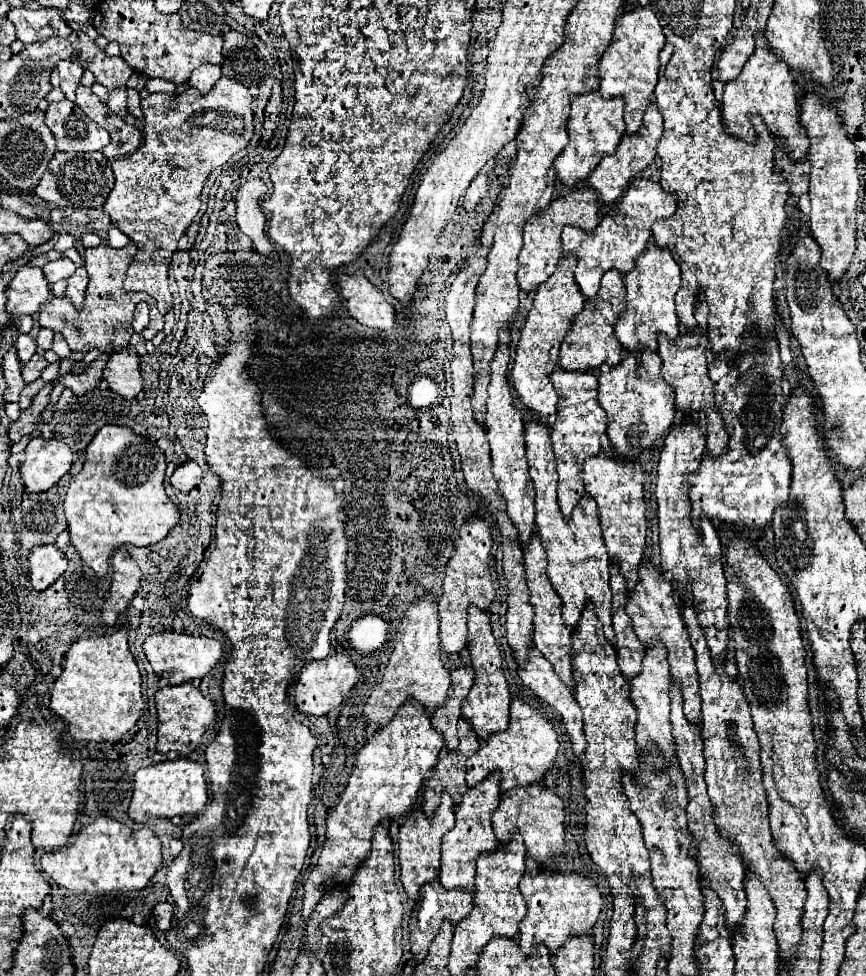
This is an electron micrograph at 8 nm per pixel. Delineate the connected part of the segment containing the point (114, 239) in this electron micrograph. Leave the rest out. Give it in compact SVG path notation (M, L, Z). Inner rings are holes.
M114 223L108 225L108 231L106 233L108 233L108 245L110 247L124 247L130 241Z

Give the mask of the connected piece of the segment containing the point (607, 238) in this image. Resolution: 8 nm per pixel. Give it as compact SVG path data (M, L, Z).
M636 179L628 185L628 191L624 197L614 205L612 215L606 215L598 227L588 235L582 229L576 227L564 227L562 231L562 245L566 247L566 253L574 253L578 257L578 265L574 271L574 279L580 285L580 291L586 299L596 297L600 291L600 279L608 269L616 269L622 275L630 273L634 269L636 259L644 253L648 247L648 239L652 233L652 225L656 221L668 219L676 213L676 201L670 193L666 193L658 183L650 179Z

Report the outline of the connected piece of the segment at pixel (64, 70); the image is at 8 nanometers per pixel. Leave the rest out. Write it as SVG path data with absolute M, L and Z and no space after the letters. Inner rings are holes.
M58 61L56 65L60 73L60 89L66 95L66 99L74 99L74 91L82 77L82 65L74 61Z

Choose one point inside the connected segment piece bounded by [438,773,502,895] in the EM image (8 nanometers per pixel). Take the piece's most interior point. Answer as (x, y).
(473, 836)

